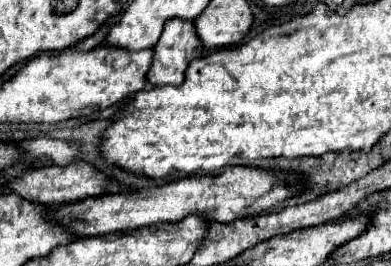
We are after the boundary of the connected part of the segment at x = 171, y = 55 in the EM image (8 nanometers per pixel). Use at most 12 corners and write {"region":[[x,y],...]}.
{"region":[[169,21],[153,47],[147,81],[181,85],[203,55],[191,21]]}

